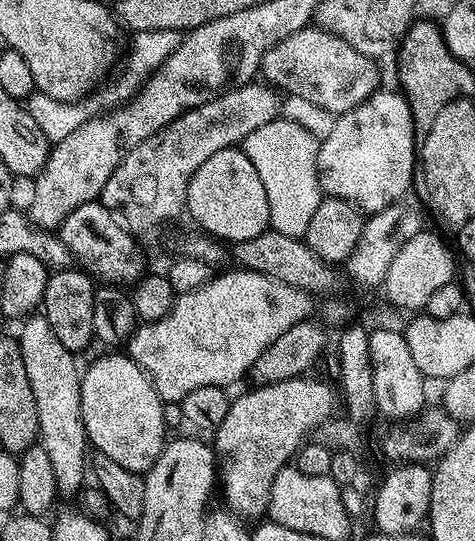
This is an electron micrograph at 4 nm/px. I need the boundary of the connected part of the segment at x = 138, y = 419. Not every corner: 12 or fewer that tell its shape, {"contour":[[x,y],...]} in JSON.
{"contour":[[107,352],[81,374],[88,443],[146,475],[169,431],[155,383]]}

